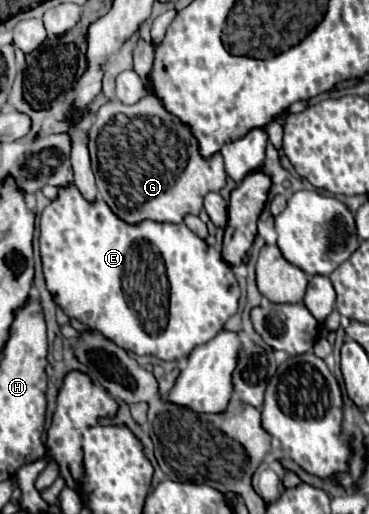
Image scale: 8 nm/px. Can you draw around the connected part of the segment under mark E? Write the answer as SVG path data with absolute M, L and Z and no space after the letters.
M74 186L58 188L58 198L54 202L50 202L50 206L46 206L46 210L42 212L42 218L40 218L40 254L42 254L46 286L52 292L54 302L58 302L58 306L70 318L76 318L82 324L88 324L88 326L96 328L108 340L112 340L120 348L130 350L134 354L150 354L150 356L156 356L160 360L166 360L166 362L180 362L196 348L196 344L204 344L204 342L212 340L224 328L226 320L232 318L238 312L240 286L238 286L238 280L232 272L232 266L224 260L220 248L208 246L186 224L158 224L158 222L152 222L152 220L146 220L138 226L122 224L122 220L118 220L118 216L114 216L110 212L110 208L106 204L102 204L100 200L96 204L86 204L86 200L80 196L80 192Z

